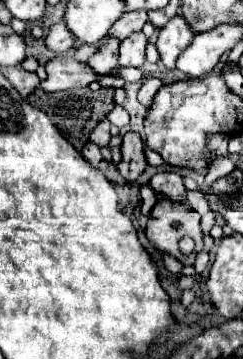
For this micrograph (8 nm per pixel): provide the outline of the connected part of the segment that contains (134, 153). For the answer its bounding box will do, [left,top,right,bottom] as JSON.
[117,133,147,183]

